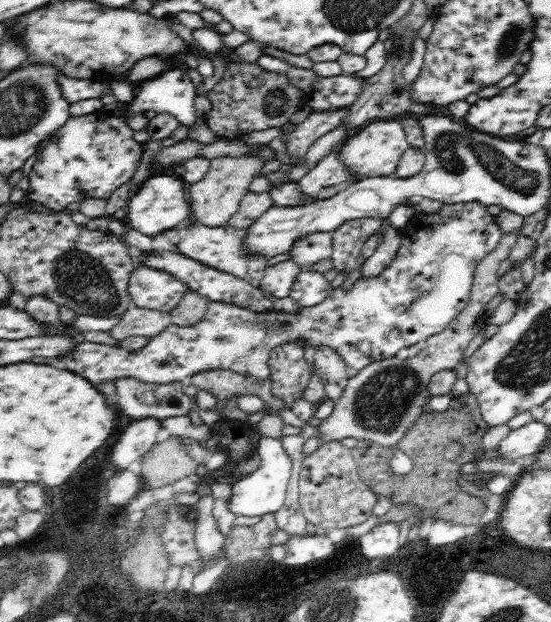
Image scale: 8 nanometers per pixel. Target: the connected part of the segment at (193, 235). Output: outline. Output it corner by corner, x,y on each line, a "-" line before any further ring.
193,222
191,225
178,228
178,226
161,231
158,235
153,235
152,239
168,244
175,252
186,257
192,258
210,267
219,269
220,271
240,277
246,280
250,285
257,287
258,290
272,303
273,310
284,312
286,314
298,314
301,306
292,299
292,297
274,297
264,291
261,287
262,277
264,275
266,265
265,257
255,257
255,255
247,255
243,251
243,239
247,229
234,229
233,227
210,227
200,222

